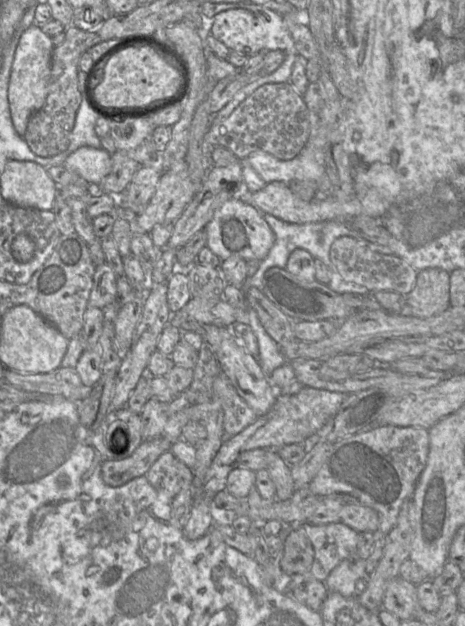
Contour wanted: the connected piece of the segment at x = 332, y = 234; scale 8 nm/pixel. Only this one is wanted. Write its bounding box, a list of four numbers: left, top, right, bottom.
[260,213,360,273]

